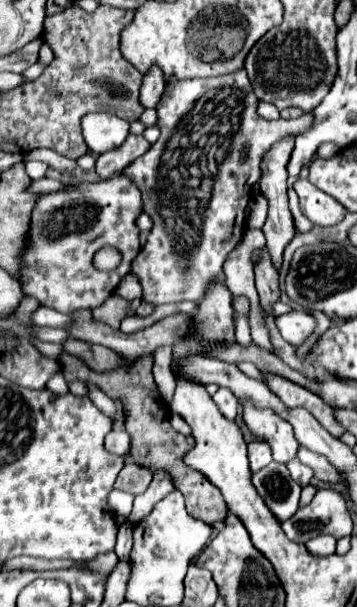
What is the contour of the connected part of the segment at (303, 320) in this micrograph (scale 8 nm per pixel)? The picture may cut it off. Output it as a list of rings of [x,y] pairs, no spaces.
[[[291,311],[287,315],[279,315],[275,319],[277,323],[277,329],[281,331],[283,339],[289,341],[291,345],[301,345],[305,343],[305,339],[315,331],[317,327],[317,321],[311,313],[307,311]]]

